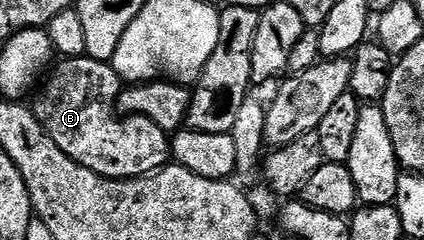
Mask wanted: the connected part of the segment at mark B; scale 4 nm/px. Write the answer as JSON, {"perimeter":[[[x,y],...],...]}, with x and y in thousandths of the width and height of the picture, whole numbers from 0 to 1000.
{"perimeter":[[[198,233],[144,246],[132,271],[85,375],[73,450],[149,646],[224,713],[224,729],[274,754],[347,738],[401,683],[403,588],[382,538],[344,488],[278,471],[281,325],[259,258]]]}

